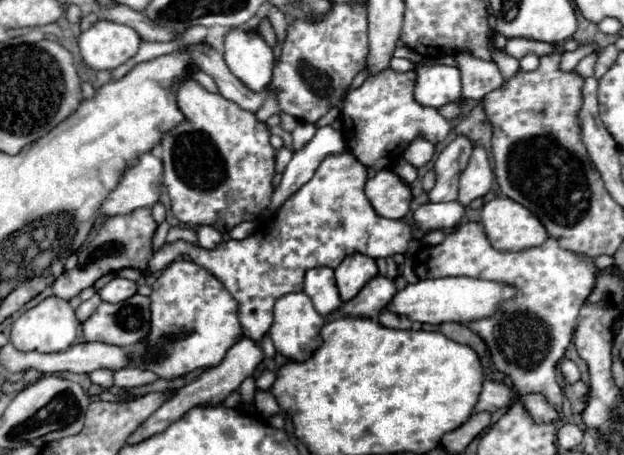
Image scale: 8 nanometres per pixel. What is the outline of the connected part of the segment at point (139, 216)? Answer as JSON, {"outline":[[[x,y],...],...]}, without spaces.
{"outline":[[[136,209],[130,215],[118,215],[118,217],[110,217],[102,223],[102,227],[98,229],[98,235],[78,251],[80,259],[78,265],[72,271],[64,271],[54,283],[54,295],[62,297],[62,299],[72,299],[76,297],[82,289],[92,287],[96,279],[100,279],[106,273],[116,273],[124,267],[132,267],[136,271],[140,271],[142,275],[148,275],[148,261],[152,257],[152,237],[156,233],[156,221],[152,219],[150,209]]]}

